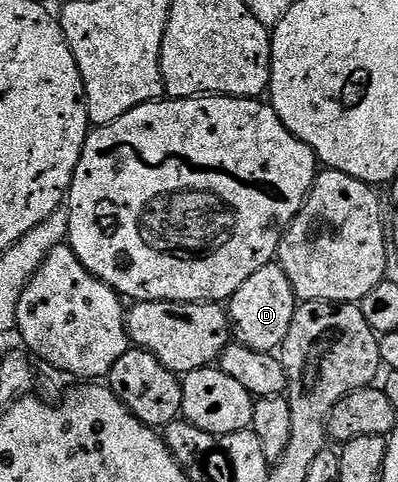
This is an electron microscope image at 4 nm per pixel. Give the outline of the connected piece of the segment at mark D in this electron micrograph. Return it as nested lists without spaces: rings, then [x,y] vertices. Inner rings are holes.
[[[272,261],[260,272],[252,272],[244,284],[228,299],[228,313],[232,334],[239,342],[261,354],[277,351],[282,345],[288,328],[292,328],[292,316],[296,309],[294,289],[284,268]]]

